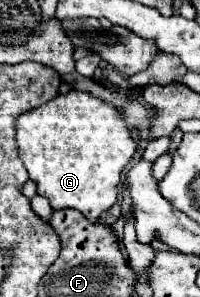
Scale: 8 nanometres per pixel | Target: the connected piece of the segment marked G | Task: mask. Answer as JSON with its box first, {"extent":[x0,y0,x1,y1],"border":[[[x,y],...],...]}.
{"extent":[17,89,137,223],"border":[[[75,89],[65,95],[57,95],[35,111],[23,113],[17,119],[17,145],[19,157],[25,163],[29,177],[37,183],[37,193],[45,197],[53,209],[77,209],[93,223],[97,223],[117,201],[123,169],[137,151],[137,145],[131,139],[131,131],[121,119],[121,109],[93,97],[87,91]]]}

